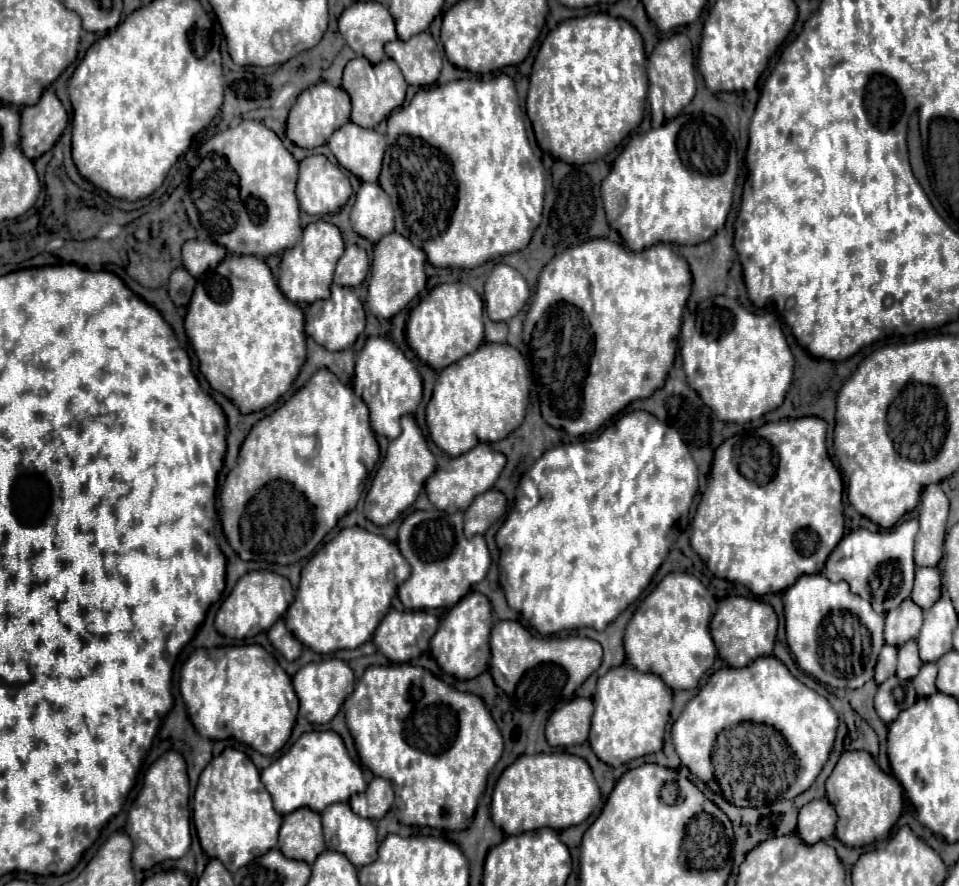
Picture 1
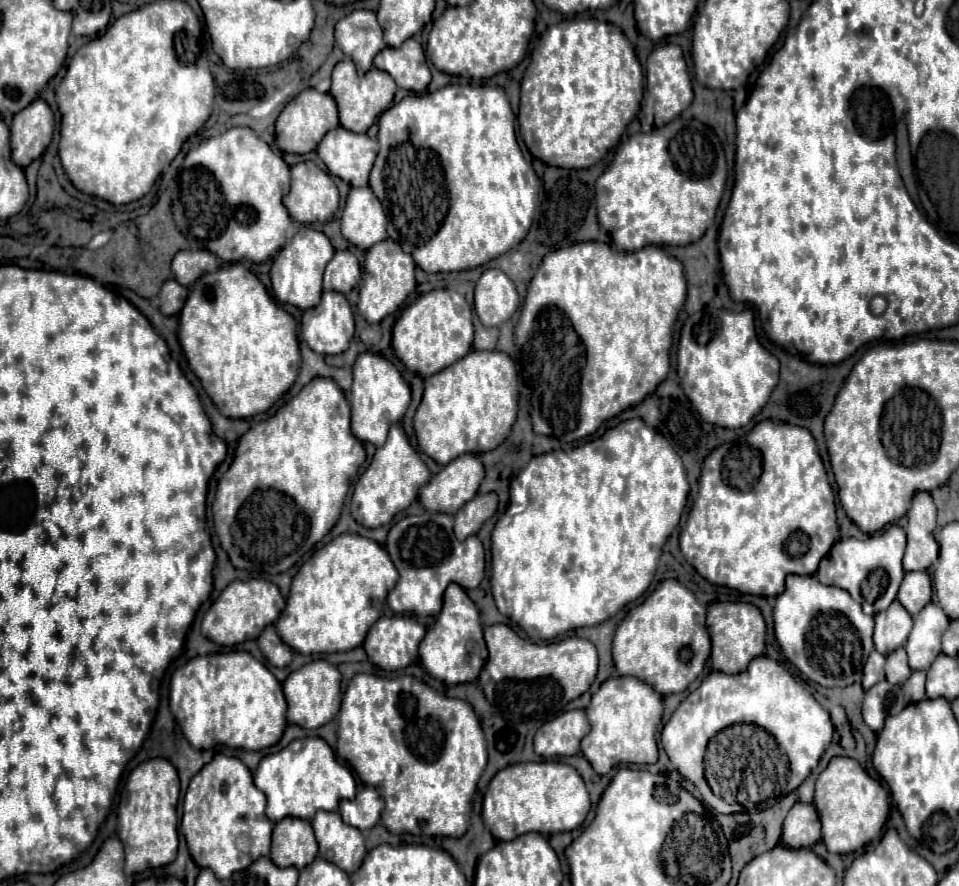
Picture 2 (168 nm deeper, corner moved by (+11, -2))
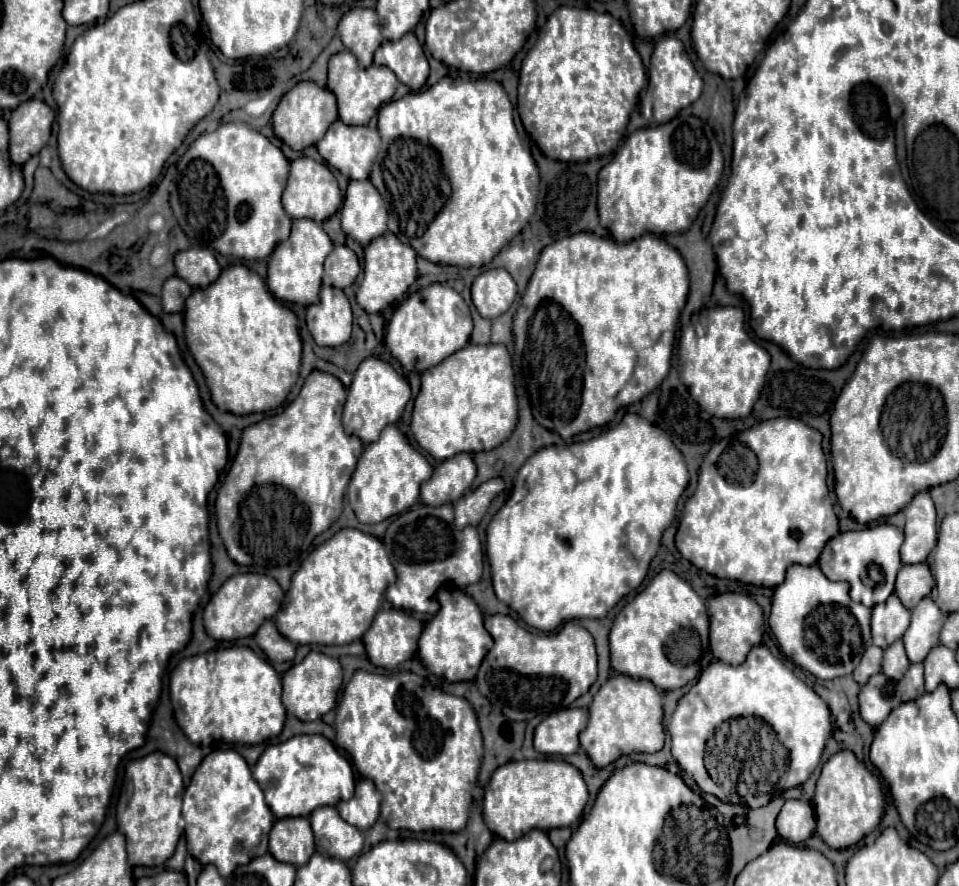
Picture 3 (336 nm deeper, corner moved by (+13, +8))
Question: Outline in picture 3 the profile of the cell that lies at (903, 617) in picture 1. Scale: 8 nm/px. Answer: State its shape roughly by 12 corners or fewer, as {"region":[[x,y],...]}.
{"region":[[891,594],[873,608],[873,644],[891,646],[907,630],[911,612]]}

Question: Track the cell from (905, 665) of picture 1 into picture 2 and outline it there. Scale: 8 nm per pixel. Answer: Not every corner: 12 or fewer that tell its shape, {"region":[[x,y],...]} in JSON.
{"region":[[905,648],[887,656],[887,682],[903,684],[911,668]]}

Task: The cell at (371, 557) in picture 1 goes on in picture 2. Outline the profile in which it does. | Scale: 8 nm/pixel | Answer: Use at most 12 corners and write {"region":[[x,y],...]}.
{"region":[[339,534],[295,574],[275,622],[301,654],[361,646],[397,568]]}

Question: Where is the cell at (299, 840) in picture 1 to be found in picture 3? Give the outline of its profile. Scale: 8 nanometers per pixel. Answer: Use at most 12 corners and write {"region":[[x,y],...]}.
{"region":[[307,818],[275,820],[269,852],[303,866],[315,852]]}

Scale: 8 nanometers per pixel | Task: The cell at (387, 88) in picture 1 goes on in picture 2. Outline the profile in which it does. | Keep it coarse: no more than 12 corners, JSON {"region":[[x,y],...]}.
{"region":[[345,58],[329,94],[341,126],[367,132],[397,84],[383,70],[359,74]]}

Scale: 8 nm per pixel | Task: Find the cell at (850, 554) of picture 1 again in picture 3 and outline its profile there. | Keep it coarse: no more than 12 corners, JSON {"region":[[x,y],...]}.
{"region":[[891,524],[833,536],[819,568],[851,598],[885,602],[901,568]]}

